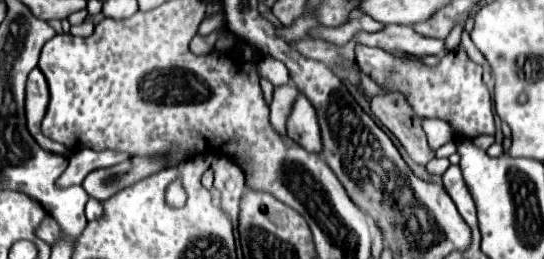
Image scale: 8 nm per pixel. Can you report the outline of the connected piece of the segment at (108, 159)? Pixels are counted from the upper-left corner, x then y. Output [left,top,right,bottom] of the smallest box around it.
[57,150,129,186]

